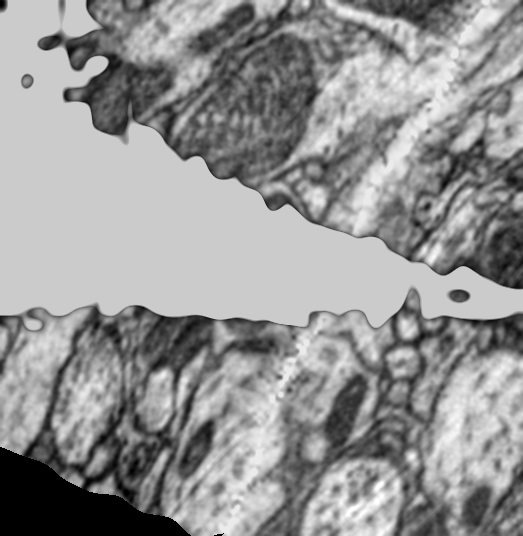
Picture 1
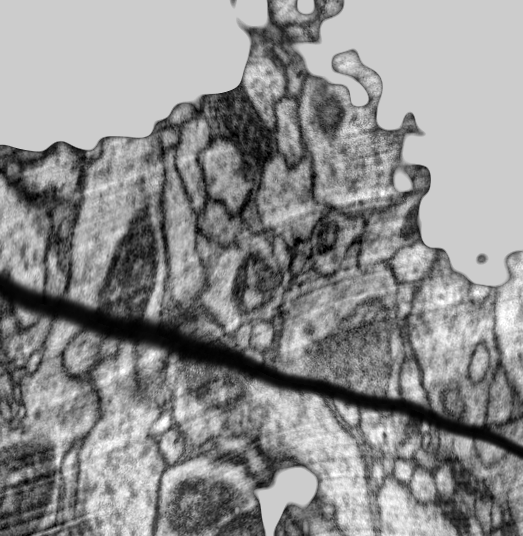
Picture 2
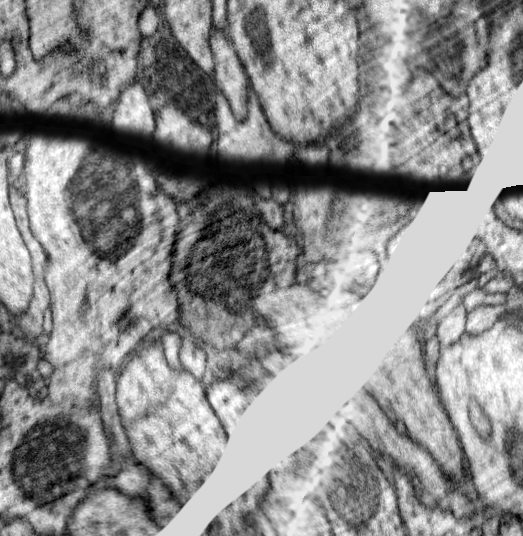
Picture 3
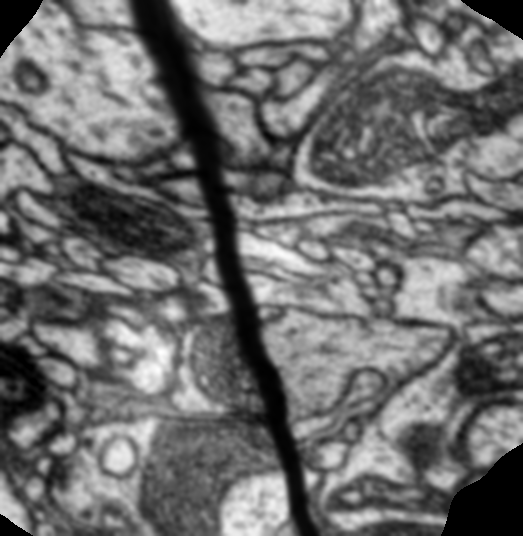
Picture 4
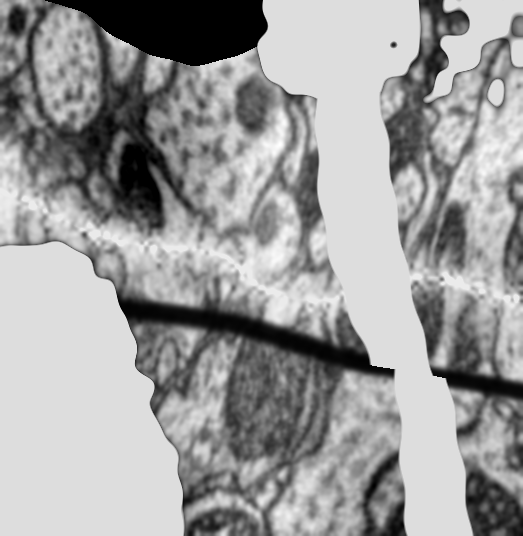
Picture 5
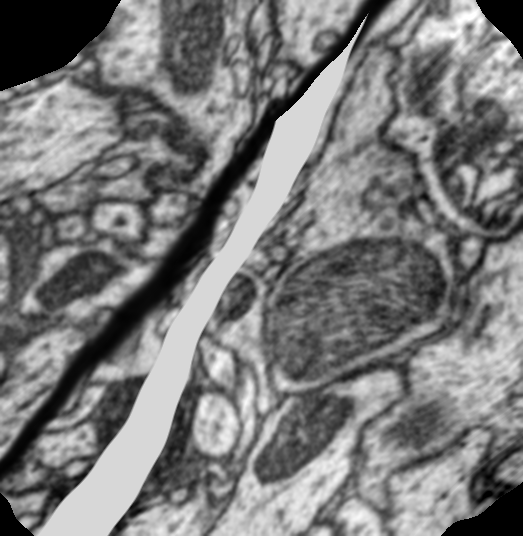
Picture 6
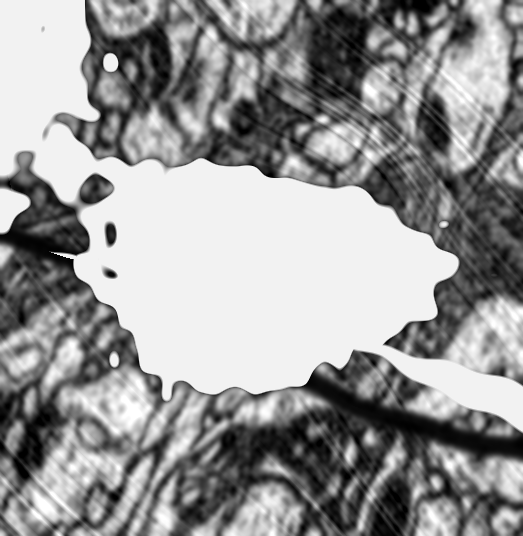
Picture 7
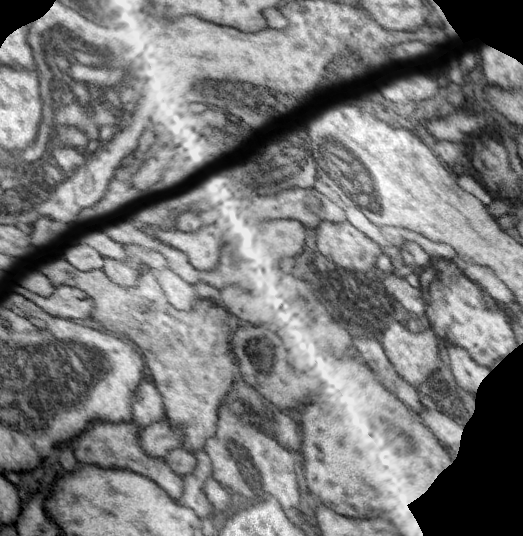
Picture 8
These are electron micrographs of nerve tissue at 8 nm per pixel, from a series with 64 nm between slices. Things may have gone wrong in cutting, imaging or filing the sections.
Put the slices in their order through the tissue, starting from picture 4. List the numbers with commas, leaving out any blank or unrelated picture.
4, 7, 8, 1, 6, 5, 2, 3

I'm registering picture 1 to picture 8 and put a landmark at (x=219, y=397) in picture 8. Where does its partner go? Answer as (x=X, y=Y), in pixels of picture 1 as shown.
(x=354, y=345)

